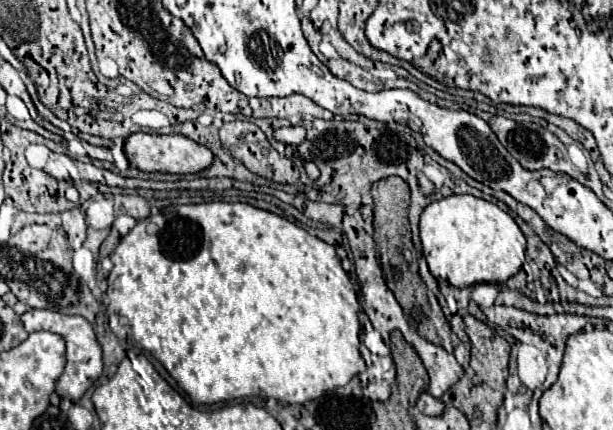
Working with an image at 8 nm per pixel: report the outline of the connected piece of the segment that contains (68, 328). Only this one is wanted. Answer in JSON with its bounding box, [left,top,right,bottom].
[21,309,103,401]

